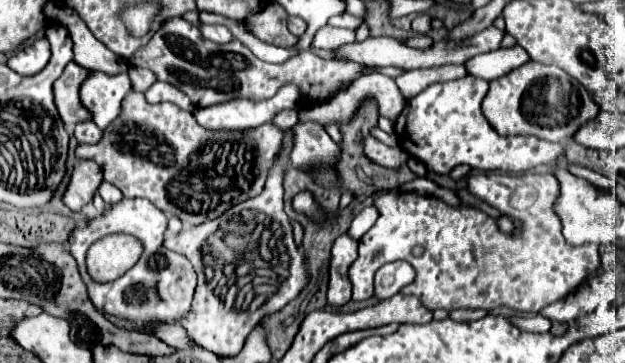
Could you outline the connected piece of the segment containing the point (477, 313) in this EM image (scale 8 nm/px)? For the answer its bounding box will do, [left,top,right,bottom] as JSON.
[448,310,488,320]

